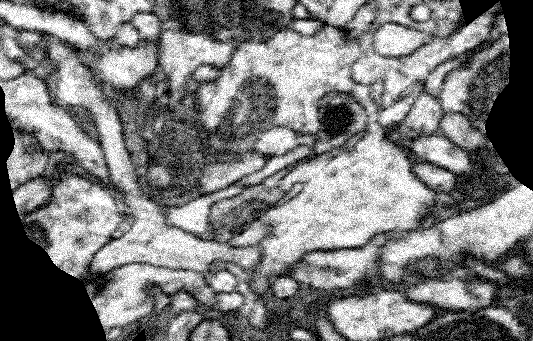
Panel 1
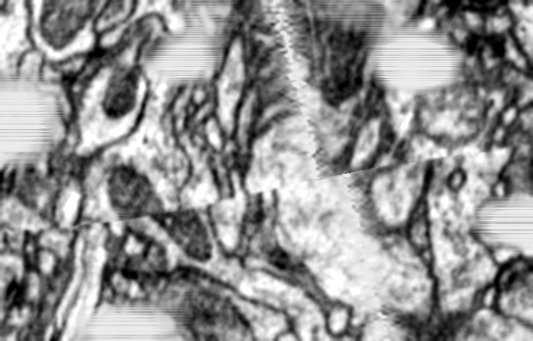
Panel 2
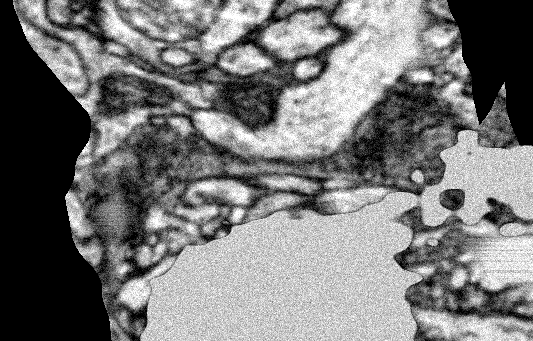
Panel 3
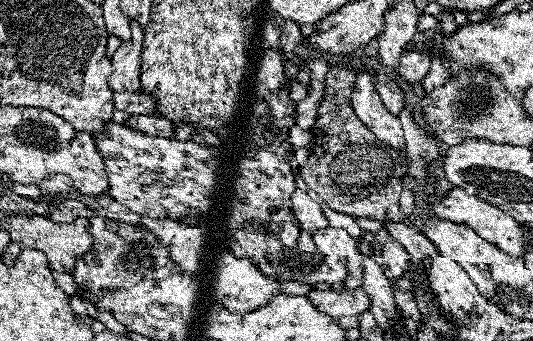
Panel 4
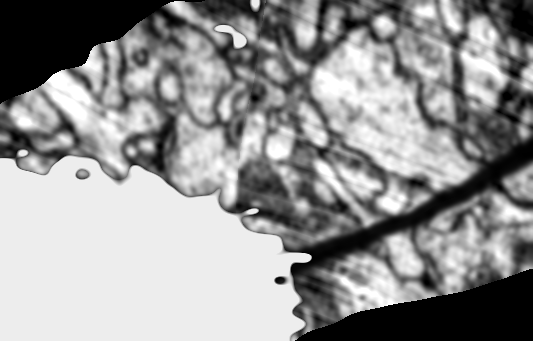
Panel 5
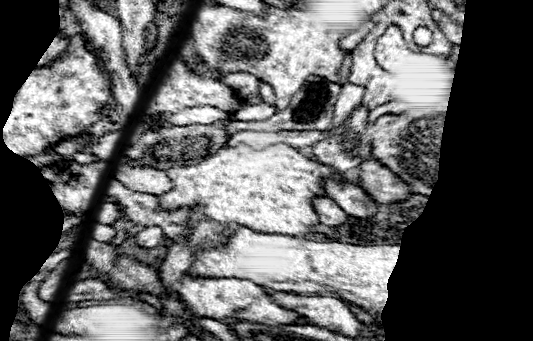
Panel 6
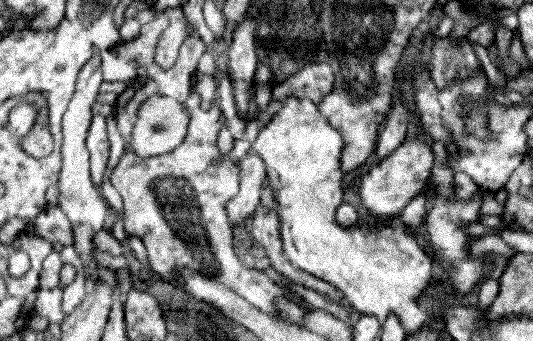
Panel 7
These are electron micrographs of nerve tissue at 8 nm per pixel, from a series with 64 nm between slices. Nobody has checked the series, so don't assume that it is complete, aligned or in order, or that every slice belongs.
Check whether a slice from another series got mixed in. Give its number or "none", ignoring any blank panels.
4

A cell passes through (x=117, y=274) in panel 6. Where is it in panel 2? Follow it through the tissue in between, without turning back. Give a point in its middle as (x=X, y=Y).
(x=267, y=324)

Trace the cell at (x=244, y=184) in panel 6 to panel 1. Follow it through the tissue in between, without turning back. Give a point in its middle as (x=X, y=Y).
(x=352, y=197)

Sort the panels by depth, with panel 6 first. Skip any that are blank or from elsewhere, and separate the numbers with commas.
6, 1, 5, 7, 2, 3

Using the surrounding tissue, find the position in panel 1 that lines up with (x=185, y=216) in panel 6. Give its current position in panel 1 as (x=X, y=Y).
(x=306, y=258)

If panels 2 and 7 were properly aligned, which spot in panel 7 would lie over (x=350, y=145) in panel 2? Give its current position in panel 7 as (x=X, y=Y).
(x=373, y=146)

